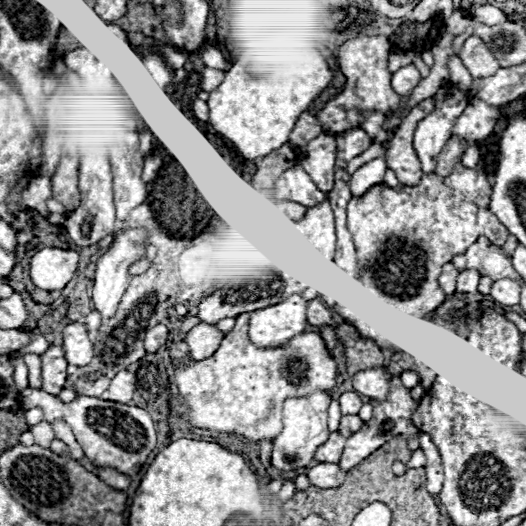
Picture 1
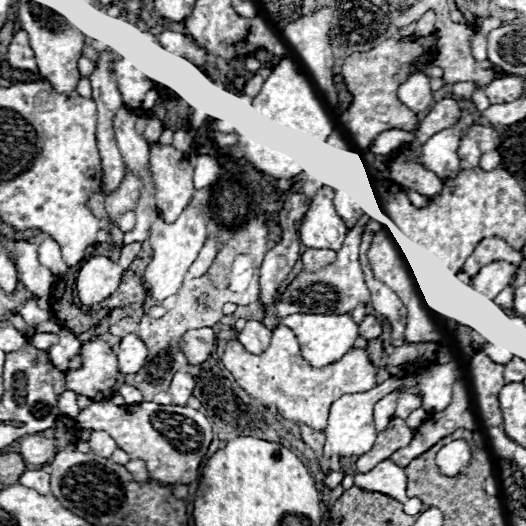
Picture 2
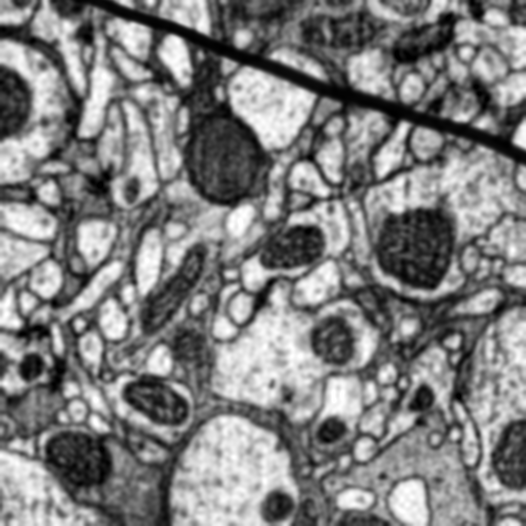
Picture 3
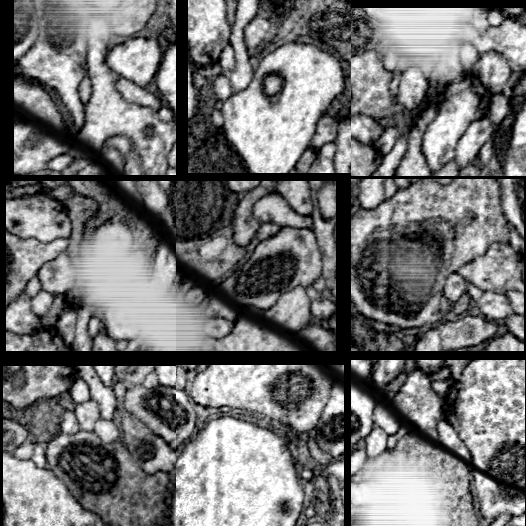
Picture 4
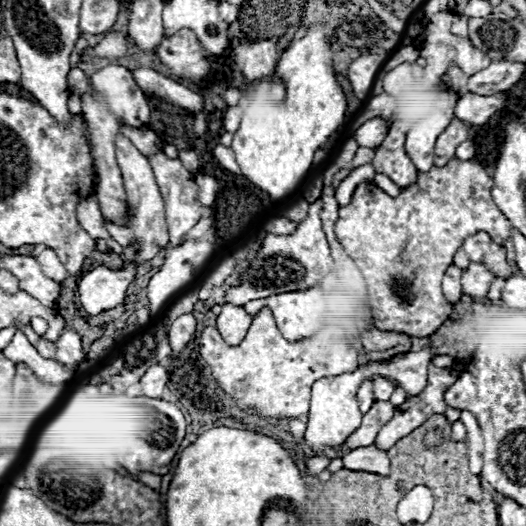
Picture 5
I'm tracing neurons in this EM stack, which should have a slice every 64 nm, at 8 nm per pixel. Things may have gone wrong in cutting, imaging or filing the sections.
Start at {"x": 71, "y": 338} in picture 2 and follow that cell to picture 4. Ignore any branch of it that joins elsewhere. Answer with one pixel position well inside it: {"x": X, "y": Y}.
{"x": 59, "y": 277}

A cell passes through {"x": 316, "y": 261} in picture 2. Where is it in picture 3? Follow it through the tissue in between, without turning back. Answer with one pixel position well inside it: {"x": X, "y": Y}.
{"x": 295, "y": 200}

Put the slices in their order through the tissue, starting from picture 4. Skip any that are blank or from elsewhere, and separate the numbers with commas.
4, 3, 1, 5, 2

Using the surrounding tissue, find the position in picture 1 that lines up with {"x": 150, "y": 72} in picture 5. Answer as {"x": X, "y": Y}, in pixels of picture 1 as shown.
{"x": 139, "y": 30}

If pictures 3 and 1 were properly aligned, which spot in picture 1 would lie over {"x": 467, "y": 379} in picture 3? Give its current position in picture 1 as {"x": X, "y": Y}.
{"x": 428, "y": 413}

